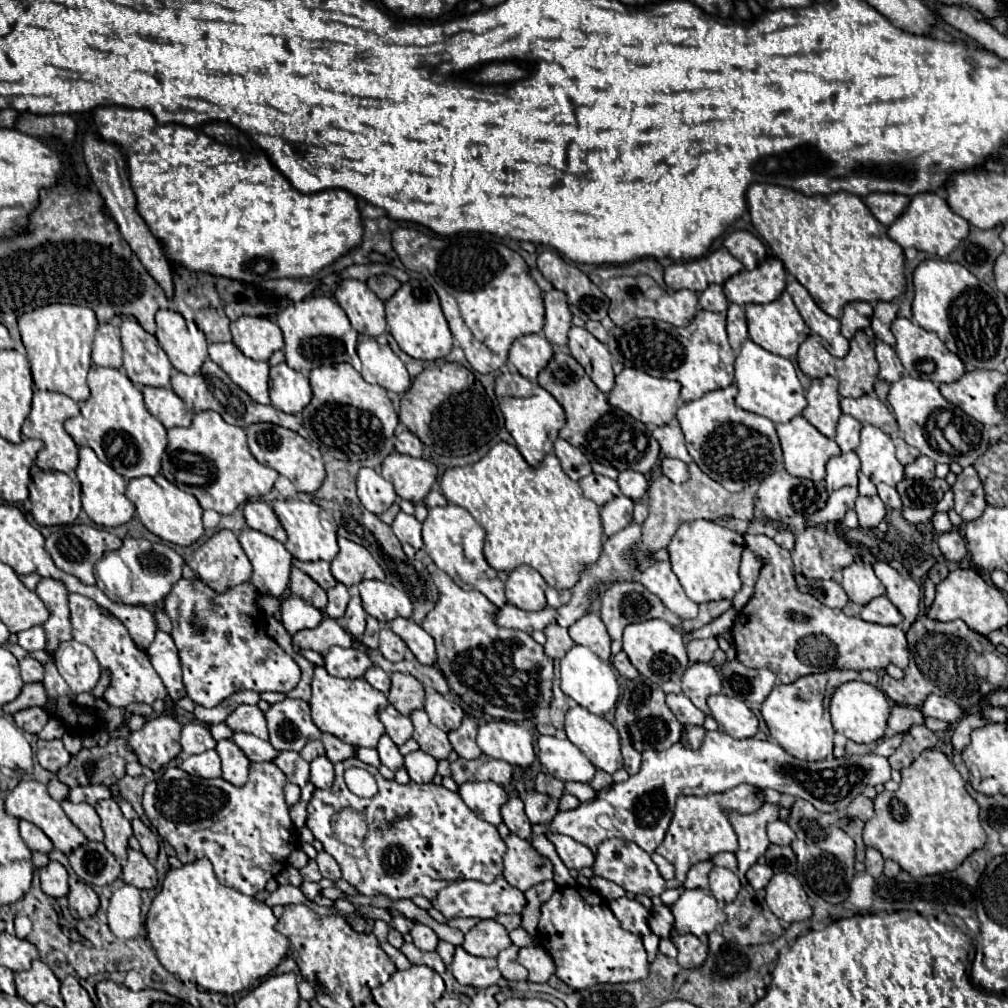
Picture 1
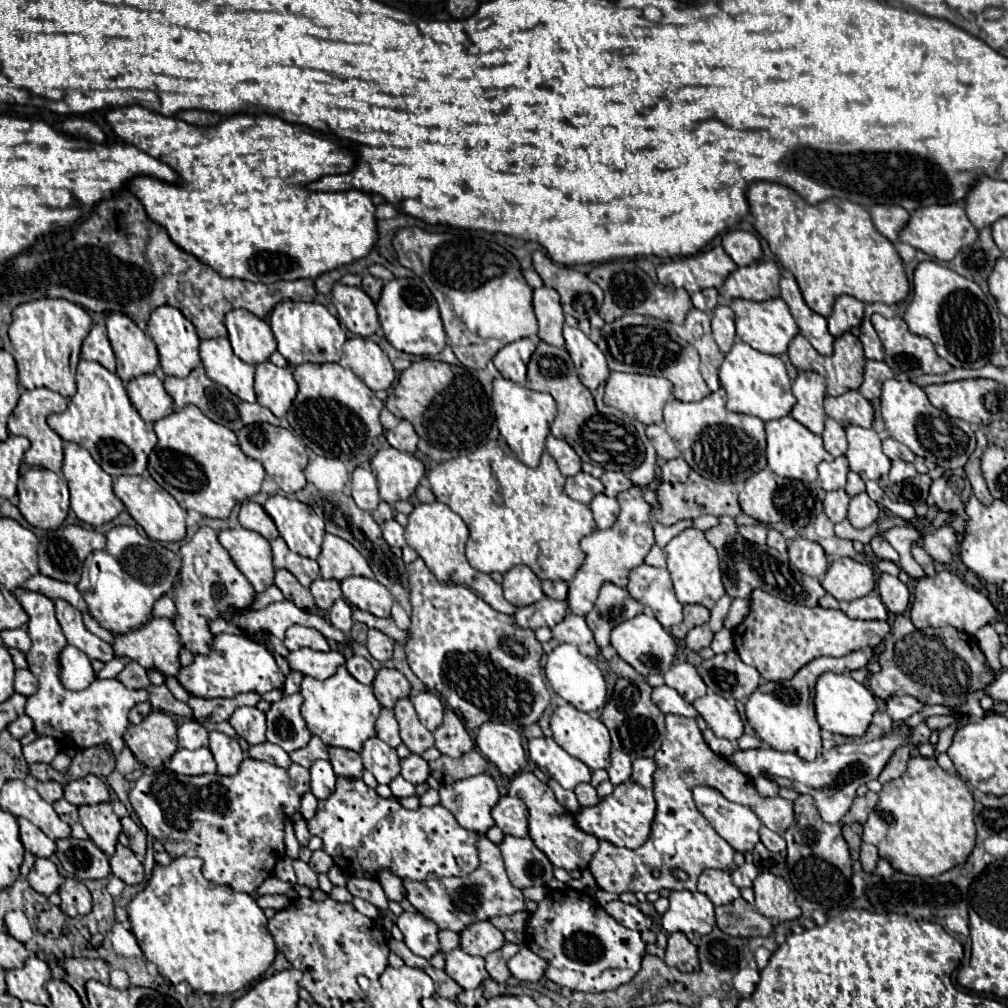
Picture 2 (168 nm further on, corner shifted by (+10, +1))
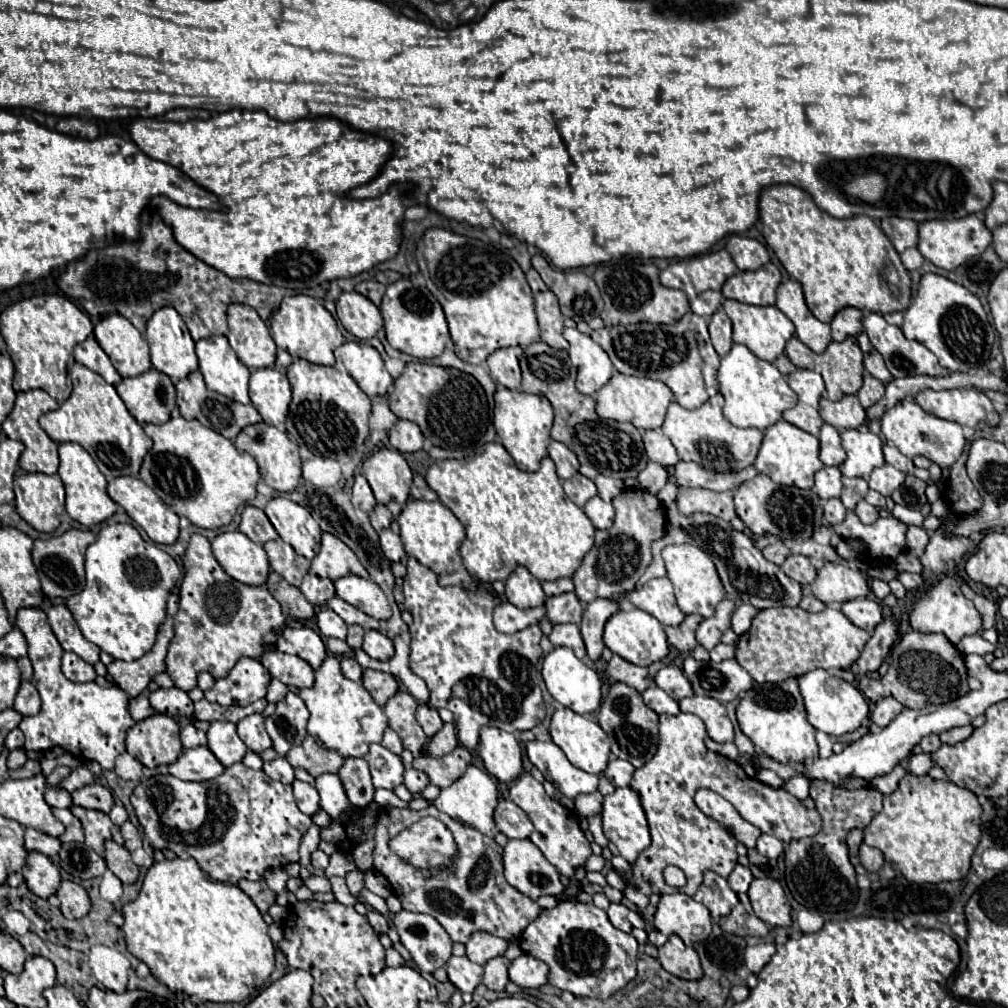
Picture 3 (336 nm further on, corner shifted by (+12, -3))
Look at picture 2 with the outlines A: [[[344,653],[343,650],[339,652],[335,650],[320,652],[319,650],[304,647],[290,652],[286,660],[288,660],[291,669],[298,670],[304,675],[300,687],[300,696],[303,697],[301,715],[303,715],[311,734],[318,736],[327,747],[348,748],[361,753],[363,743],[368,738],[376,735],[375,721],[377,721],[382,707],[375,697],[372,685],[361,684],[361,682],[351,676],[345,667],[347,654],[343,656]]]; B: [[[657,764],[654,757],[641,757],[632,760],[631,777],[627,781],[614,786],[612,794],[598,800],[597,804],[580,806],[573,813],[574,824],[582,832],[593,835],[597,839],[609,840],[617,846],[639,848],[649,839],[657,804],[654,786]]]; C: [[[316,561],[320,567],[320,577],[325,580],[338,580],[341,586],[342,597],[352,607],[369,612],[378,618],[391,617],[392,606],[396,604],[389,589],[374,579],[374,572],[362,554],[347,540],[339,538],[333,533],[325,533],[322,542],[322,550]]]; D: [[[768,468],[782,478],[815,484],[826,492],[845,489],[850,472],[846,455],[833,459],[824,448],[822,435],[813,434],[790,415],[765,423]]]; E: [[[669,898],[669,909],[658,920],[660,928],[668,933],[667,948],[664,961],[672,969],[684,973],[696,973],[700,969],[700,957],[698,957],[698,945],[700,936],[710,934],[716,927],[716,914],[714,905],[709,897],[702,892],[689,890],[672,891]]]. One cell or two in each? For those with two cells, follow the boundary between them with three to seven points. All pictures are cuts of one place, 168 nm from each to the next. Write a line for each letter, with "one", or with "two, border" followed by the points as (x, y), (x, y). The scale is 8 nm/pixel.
A: two, border (344, 665), (341, 665), (334, 674), (324, 679), (318, 679), (311, 675), (304, 676)
B: one
C: two, border (373, 579), (353, 575), (345, 577), (339, 582)
D: two, border (832, 459), (828, 461), (823, 460), (816, 466), (817, 476), (814, 481), (815, 483)
E: two, border (668, 935), (675, 931), (681, 931), (696, 944)

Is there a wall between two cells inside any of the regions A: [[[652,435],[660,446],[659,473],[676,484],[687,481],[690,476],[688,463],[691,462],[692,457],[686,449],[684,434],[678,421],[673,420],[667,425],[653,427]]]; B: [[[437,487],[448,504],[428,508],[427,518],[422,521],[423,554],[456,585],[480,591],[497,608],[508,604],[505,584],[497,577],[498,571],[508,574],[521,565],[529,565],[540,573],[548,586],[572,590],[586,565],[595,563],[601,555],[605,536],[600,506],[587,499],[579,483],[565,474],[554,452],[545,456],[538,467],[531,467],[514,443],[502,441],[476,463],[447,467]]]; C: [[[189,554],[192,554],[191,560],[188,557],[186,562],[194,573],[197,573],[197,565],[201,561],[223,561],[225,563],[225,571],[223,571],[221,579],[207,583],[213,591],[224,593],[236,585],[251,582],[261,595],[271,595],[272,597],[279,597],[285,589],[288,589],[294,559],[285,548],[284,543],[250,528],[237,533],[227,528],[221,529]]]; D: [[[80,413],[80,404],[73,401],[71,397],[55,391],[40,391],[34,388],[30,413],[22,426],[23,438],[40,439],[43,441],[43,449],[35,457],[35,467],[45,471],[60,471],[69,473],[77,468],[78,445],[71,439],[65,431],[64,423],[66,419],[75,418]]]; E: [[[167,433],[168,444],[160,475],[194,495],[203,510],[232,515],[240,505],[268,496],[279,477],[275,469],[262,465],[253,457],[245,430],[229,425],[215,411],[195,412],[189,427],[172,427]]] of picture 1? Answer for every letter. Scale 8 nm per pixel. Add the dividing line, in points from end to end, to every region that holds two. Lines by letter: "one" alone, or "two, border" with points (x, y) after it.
A: two, border (661, 457), (678, 458), (687, 464)
B: two, border (448, 504), (462, 506), (482, 528), (482, 554), (497, 571)
C: two, border (237, 533), (236, 538), (252, 568), (250, 581)
D: one
E: one

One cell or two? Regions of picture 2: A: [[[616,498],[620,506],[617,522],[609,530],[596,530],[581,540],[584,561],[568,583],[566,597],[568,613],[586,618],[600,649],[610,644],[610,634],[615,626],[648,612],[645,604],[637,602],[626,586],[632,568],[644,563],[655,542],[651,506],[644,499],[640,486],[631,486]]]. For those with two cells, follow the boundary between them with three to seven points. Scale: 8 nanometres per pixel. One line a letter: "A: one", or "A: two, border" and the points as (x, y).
A: two, border (625, 587), (607, 581), (598, 590), (592, 607), (585, 616)

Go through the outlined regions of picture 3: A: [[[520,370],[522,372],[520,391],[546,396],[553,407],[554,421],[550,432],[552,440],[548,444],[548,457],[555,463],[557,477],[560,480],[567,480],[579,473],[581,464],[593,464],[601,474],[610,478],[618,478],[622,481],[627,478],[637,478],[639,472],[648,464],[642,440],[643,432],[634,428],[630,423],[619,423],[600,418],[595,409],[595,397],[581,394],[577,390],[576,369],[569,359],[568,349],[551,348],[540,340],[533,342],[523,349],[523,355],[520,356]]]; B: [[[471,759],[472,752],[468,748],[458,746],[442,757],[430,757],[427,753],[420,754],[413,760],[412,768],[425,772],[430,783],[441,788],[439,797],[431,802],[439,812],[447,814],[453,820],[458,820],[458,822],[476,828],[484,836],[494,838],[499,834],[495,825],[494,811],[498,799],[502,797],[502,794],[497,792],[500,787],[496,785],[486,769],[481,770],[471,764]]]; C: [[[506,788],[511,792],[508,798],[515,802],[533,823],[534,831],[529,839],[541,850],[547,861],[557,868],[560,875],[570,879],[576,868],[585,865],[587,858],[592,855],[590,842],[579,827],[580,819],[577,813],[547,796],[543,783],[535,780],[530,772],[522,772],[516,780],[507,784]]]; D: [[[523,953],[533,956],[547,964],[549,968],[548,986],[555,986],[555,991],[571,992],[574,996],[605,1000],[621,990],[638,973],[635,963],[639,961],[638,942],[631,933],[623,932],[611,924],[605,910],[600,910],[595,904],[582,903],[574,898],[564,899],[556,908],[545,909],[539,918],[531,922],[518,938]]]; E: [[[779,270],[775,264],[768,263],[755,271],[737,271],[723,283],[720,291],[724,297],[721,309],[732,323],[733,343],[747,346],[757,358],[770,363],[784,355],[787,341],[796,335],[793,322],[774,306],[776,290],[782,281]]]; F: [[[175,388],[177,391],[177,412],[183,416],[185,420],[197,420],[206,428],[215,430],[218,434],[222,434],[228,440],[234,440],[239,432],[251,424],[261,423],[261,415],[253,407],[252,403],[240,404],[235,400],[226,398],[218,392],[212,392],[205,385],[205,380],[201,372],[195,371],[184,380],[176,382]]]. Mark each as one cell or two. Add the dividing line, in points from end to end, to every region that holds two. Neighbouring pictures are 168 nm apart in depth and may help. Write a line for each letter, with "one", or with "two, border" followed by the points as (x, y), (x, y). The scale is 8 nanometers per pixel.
A: two, border (552, 440), (555, 439), (563, 443), (576, 456), (580, 464)
B: two, border (470, 762), (458, 777), (450, 784), (441, 788)
C: one
D: one
E: two, border (724, 299), (737, 299), (743, 303), (755, 305), (773, 305)
F: one

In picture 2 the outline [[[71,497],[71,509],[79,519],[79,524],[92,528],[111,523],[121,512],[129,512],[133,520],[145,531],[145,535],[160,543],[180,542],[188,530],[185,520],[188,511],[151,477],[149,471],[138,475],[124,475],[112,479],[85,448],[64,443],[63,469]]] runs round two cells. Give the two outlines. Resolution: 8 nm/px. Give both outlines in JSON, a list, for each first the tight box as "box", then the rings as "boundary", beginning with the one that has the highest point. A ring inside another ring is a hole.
[{"box":[63,443,126,528],"boundary":[[[64,443],[63,469],[64,477],[67,479],[71,497],[71,509],[79,519],[79,524],[85,524],[92,528],[111,523],[121,512],[126,511],[125,506],[113,492],[114,479],[107,474],[85,448],[74,444]]]},{"box":[113,471,188,543],"boundary":[[[149,471],[138,475],[118,476],[114,479],[113,492],[123,502],[126,512],[145,531],[145,535],[153,541],[160,543],[180,542],[188,530],[185,520],[188,511],[151,477]]]}]

